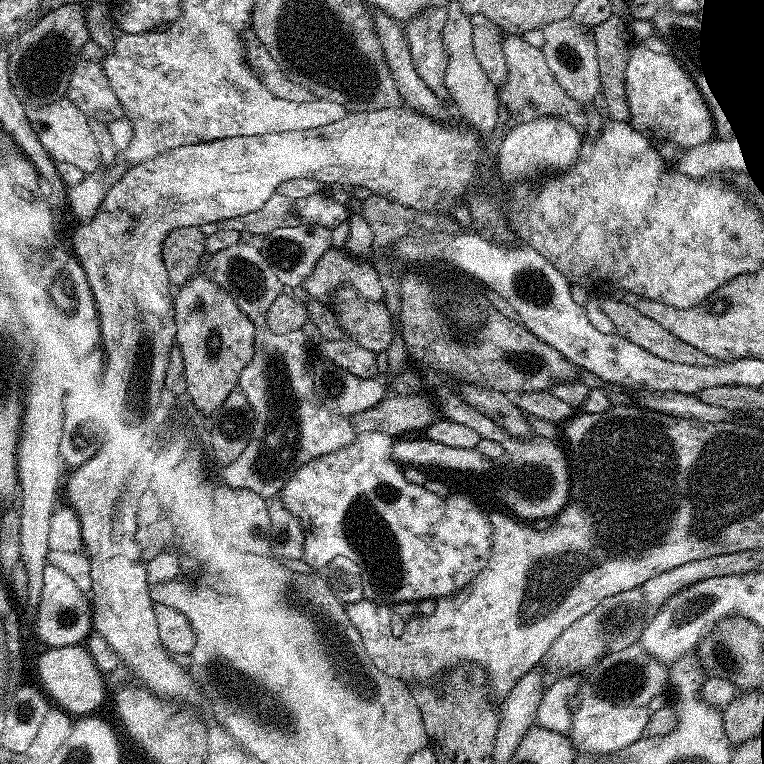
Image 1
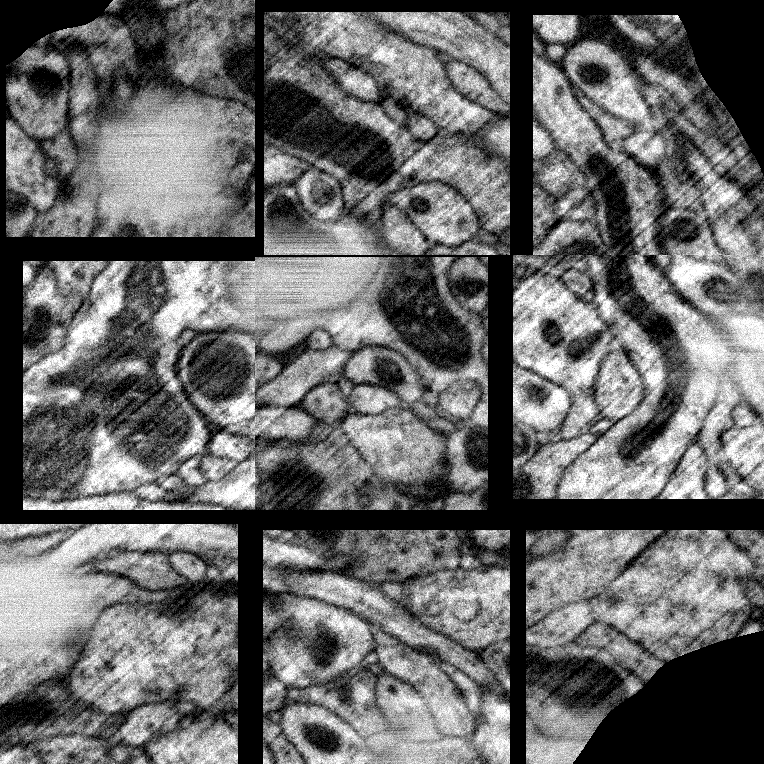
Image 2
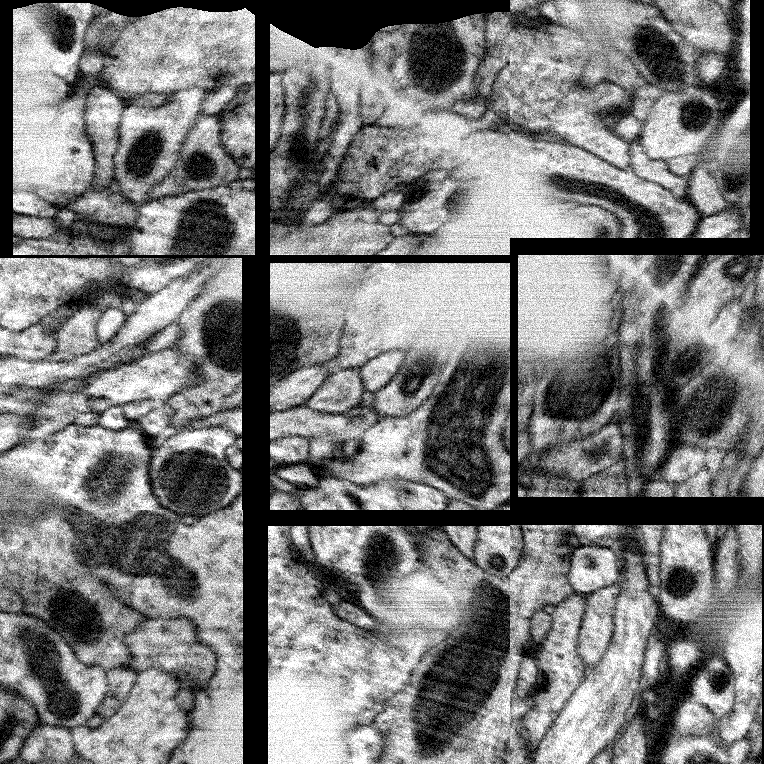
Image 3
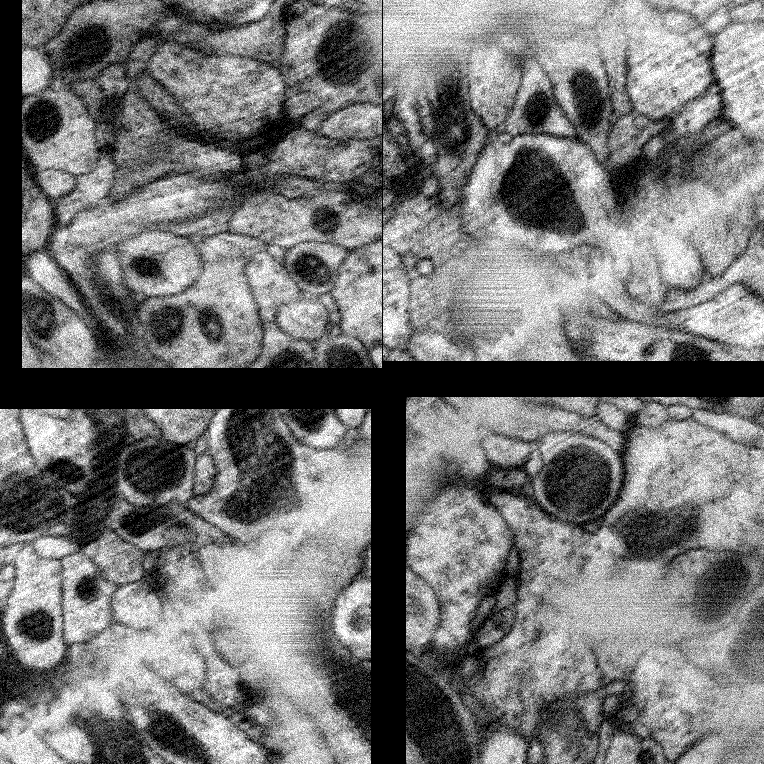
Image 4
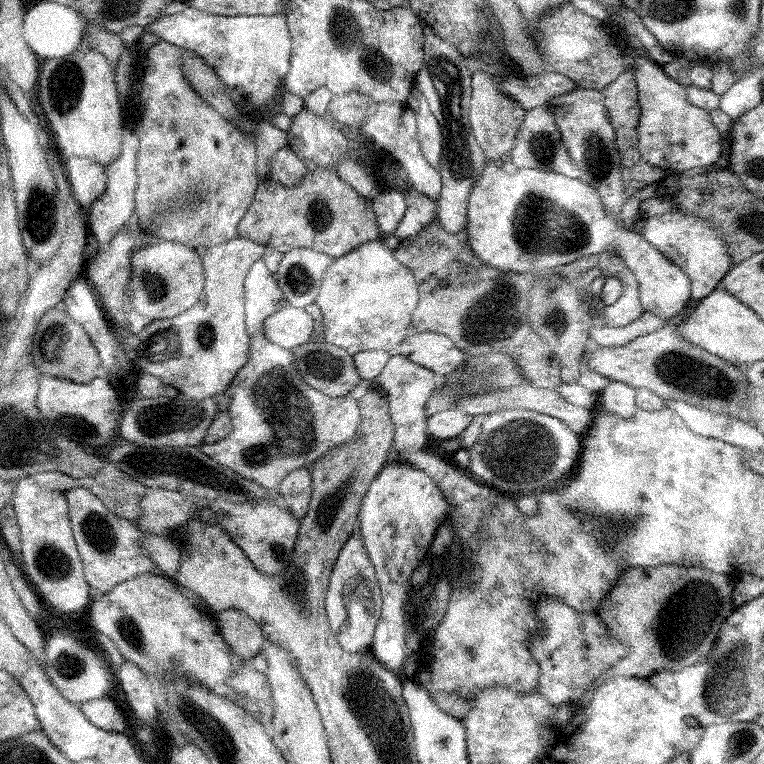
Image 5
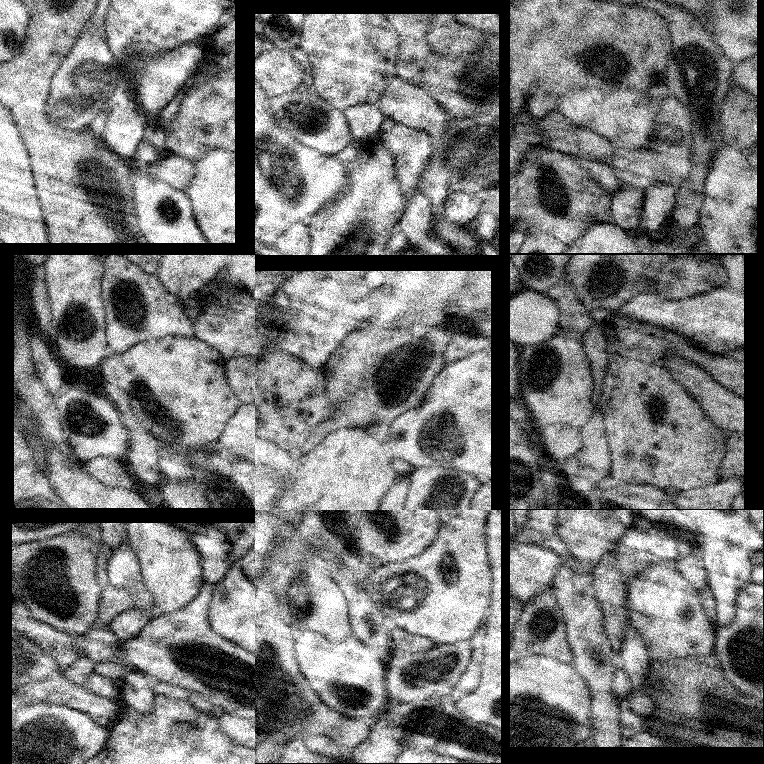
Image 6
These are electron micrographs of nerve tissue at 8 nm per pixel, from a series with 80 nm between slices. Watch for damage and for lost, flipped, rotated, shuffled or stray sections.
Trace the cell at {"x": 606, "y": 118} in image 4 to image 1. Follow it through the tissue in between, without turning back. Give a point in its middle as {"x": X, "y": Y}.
{"x": 572, "y": 51}

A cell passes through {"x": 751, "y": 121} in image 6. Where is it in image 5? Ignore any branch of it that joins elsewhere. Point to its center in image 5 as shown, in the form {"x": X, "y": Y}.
{"x": 494, "y": 118}

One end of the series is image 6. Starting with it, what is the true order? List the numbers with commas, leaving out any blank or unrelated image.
6, 5, 4, 3, 2, 1

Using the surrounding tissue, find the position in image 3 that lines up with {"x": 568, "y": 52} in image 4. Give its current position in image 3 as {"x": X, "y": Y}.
{"x": 161, "y": 120}

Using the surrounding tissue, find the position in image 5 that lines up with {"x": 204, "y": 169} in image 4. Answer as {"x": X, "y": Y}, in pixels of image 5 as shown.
{"x": 222, "y": 153}

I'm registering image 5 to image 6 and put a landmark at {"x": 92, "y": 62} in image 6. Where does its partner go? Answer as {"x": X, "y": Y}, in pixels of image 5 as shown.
{"x": 359, "y": 579}

